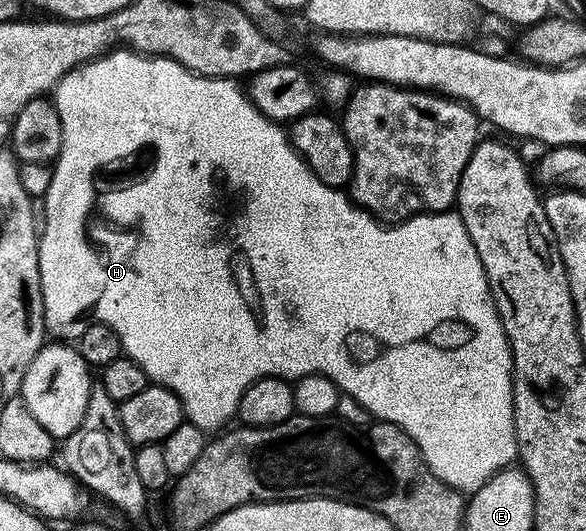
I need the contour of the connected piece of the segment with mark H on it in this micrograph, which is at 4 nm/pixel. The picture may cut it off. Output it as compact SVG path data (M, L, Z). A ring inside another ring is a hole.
M116 48L69 71L55 87L53 101L61 116L63 151L57 159L57 188L48 190L41 202L43 223L39 235L43 319L48 335L56 334L59 340L77 340L89 320L109 324L121 340L123 354L141 364L152 383L172 390L181 400L184 419L204 432L222 431L228 425L226 422L238 415L241 396L258 378L298 380L310 374L323 374L342 393L353 396L364 406L372 419L400 426L415 441L431 471L464 495L474 494L498 470L506 470L516 461L511 346L491 298L485 268L458 213L428 212L394 224L380 222L370 210L354 205L342 189L326 186L292 148L288 131L280 123L270 122L251 103L238 81L203 78L171 58ZM142 146L155 149L151 171L144 178L119 187L119 158L137 153Z

